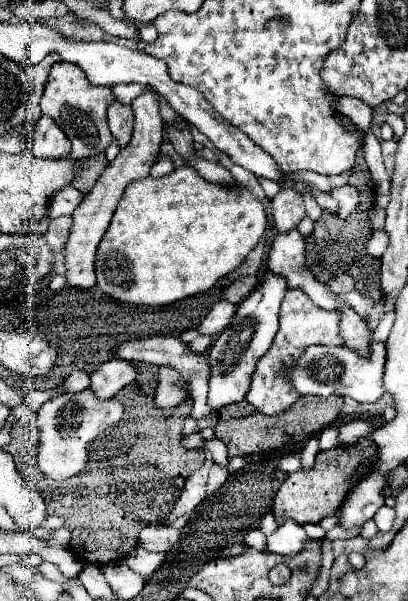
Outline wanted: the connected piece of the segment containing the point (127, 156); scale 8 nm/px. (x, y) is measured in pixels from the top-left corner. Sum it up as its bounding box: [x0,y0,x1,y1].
[66,89,162,289]

